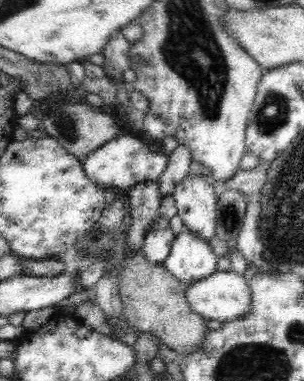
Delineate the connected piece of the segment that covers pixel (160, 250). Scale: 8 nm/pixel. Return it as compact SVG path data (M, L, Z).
M163 217L154 218L151 229L145 234L145 241L141 248L142 255L150 265L162 265L170 254L171 242L175 239L170 229L169 220Z

